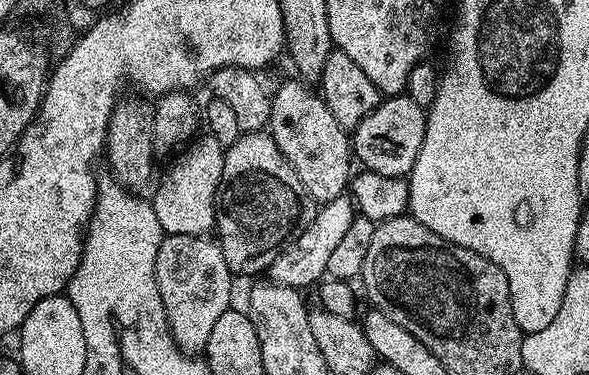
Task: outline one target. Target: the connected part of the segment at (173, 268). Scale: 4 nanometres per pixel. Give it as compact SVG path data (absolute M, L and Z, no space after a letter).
M166 235L163 238L160 253L156 253L156 285L164 301L164 313L168 317L172 337L185 354L197 356L205 352L208 337L212 334L220 313L231 310L230 279L232 280L232 273L224 261L222 247L213 238L204 235Z

